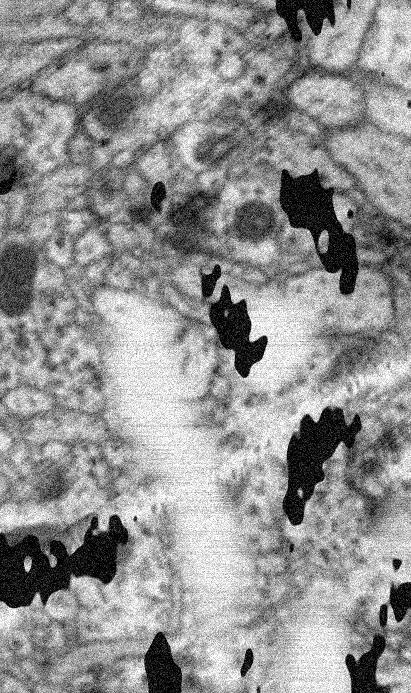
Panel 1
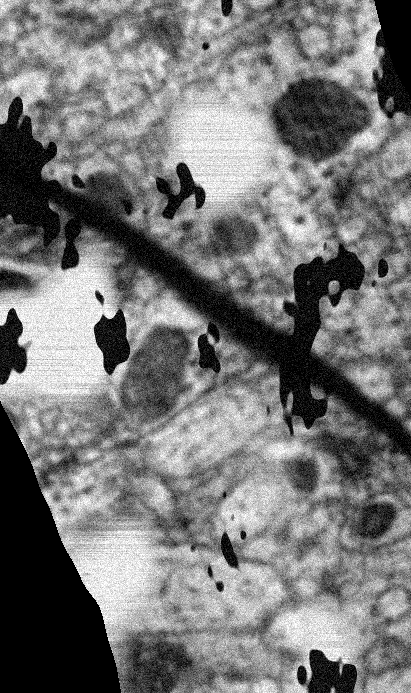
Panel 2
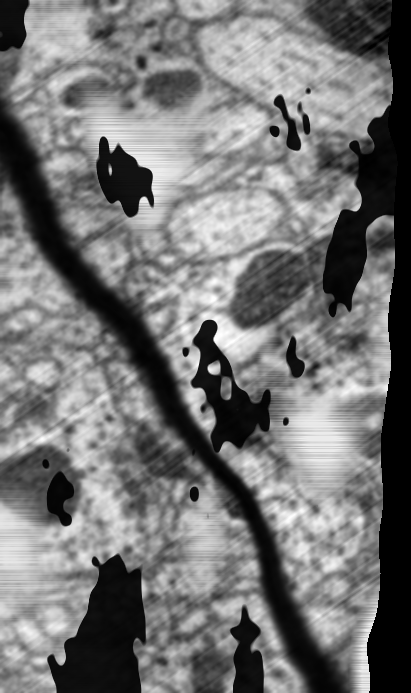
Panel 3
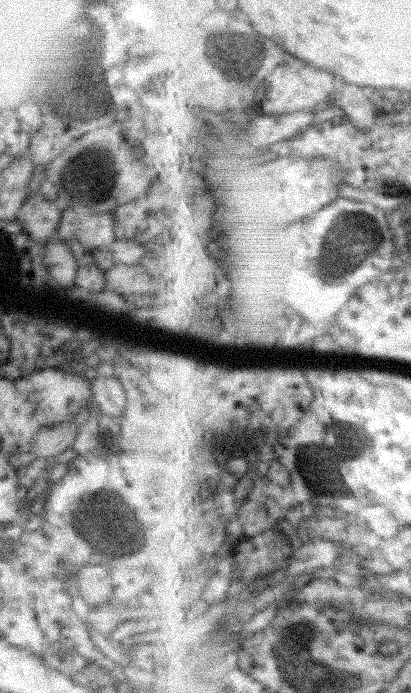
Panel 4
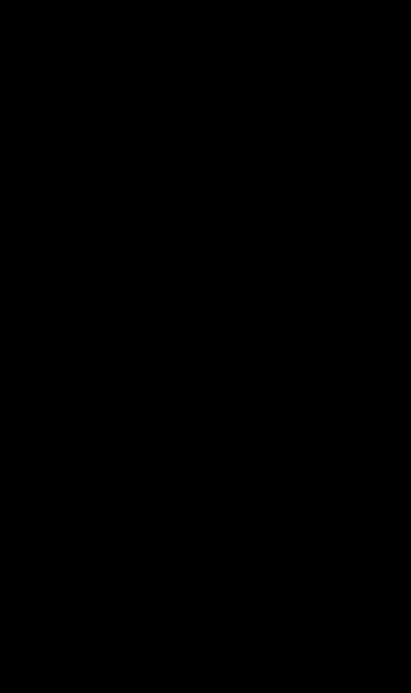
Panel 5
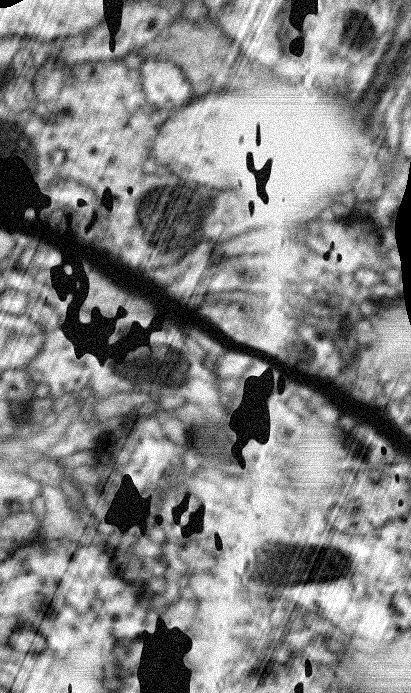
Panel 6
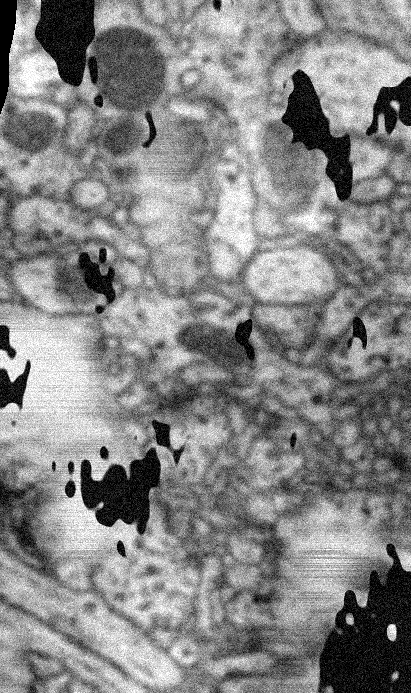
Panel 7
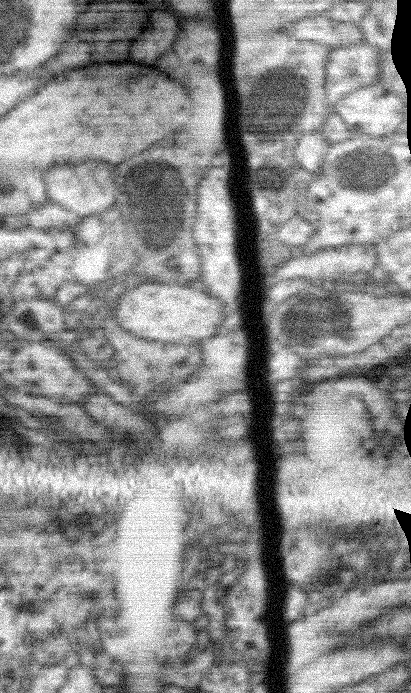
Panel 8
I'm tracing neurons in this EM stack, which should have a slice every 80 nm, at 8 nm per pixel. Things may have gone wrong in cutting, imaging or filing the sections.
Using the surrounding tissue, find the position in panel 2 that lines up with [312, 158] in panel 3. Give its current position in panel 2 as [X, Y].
[156, 518]

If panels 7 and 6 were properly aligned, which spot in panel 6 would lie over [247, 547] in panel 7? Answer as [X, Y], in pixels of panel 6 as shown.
[204, 578]

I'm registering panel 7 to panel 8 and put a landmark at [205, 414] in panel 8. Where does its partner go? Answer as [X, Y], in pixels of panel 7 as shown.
[244, 379]

